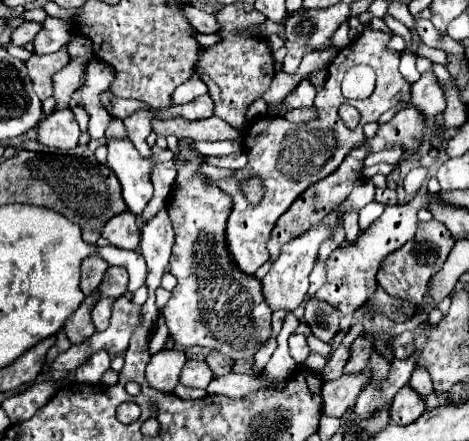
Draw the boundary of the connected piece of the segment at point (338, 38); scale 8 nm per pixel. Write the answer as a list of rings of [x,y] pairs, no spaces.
[[[345,22],[345,24],[341,24],[341,28],[337,28],[337,32],[333,36],[333,46],[335,48],[345,48],[349,42],[351,42],[349,40],[349,26]]]

